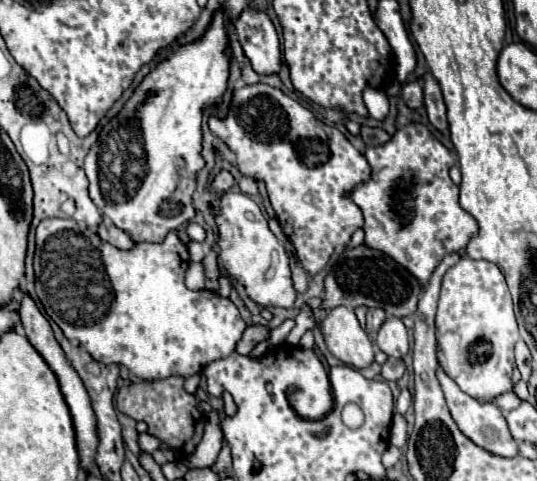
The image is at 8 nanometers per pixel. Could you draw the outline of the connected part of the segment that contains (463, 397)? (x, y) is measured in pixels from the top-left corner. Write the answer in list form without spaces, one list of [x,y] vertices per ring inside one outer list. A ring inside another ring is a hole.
[[[439,367],[437,371],[437,377],[439,377],[439,383],[443,387],[443,393],[445,393],[445,399],[447,399],[447,405],[449,405],[449,411],[455,419],[455,423],[459,425],[459,429],[473,441],[477,443],[479,447],[495,453],[495,455],[501,455],[501,457],[515,457],[517,455],[517,443],[515,439],[511,437],[509,429],[507,429],[507,423],[505,423],[505,417],[501,415],[501,411],[497,409],[495,403],[479,403],[477,399],[471,399],[467,393],[463,393],[459,389],[459,385],[449,379],[443,369]]]

